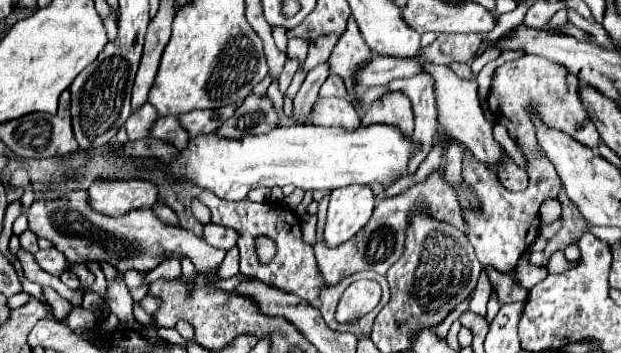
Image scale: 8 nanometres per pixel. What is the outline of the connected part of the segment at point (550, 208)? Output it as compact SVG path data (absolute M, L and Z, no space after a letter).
M548 198L544 200L544 204L540 206L540 216L542 216L542 224L554 222L562 212L562 204L558 198Z

